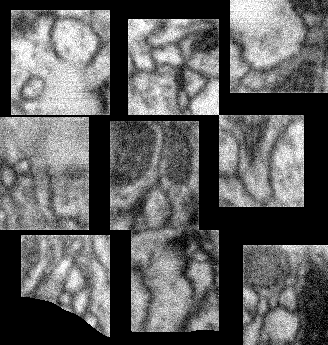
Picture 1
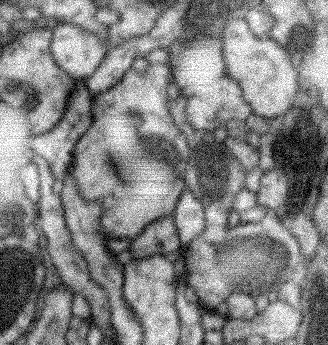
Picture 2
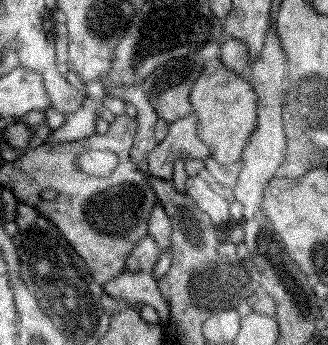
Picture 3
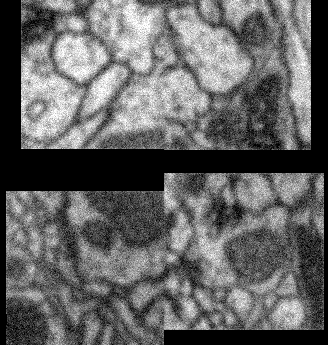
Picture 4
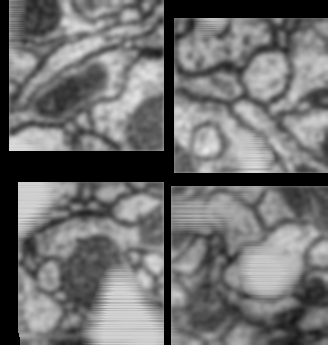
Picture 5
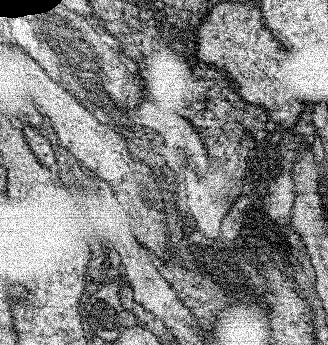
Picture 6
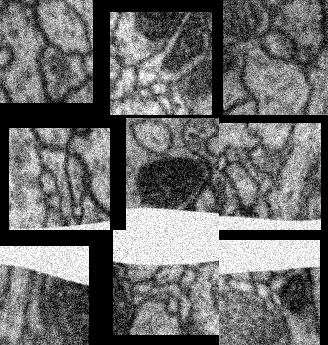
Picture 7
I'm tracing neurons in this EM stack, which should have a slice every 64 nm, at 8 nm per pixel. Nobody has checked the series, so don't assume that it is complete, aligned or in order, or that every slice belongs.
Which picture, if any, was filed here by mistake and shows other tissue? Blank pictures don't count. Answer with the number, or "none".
6

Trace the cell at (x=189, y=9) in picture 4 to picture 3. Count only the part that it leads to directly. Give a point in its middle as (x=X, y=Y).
(x=224, y=112)

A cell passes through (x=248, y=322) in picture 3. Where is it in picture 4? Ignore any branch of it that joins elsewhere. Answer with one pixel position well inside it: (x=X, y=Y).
(x=289, y=315)

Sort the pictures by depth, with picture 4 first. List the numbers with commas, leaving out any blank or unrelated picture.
4, 1, 2, 5, 7, 3

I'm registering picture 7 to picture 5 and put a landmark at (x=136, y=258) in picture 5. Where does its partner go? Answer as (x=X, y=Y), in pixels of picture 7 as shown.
(x=231, y=283)

